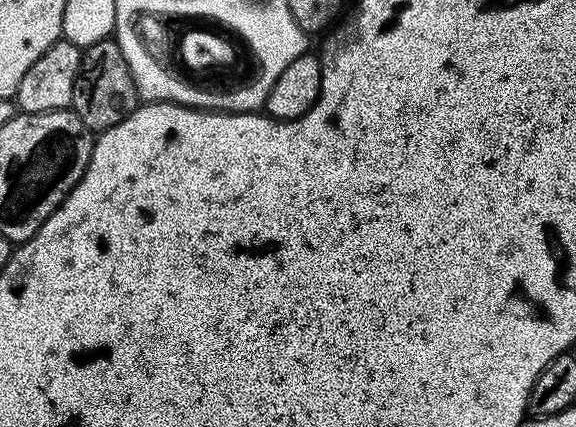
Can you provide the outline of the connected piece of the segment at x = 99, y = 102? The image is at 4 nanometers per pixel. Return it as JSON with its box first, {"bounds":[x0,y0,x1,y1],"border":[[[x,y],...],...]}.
{"bounds":[70,37,138,132],"border":[[[106,37],[93,46],[83,47],[78,68],[78,80],[74,80],[74,96],[70,109],[93,132],[103,132],[114,128],[126,116],[135,112],[138,95],[130,64],[122,56],[122,48],[111,37]]]}

